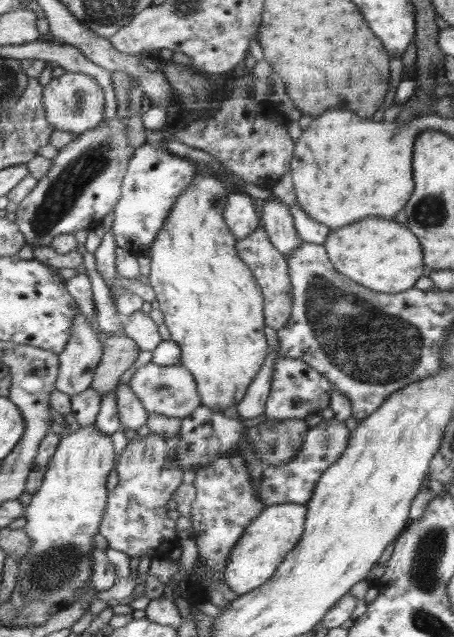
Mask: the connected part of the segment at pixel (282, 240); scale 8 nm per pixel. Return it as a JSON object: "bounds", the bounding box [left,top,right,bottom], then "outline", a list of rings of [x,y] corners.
{"bounds":[262,196,304,257],"outline":[[[275,196],[265,201],[262,228],[268,232],[268,238],[276,250],[288,257],[304,243],[304,240],[295,230],[294,221],[286,205],[274,198]]]}

